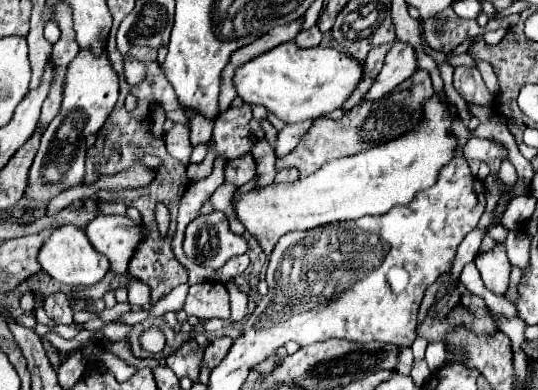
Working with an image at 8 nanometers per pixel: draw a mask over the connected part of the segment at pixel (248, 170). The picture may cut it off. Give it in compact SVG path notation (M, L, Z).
M245 155L243 159L233 159L225 167L225 183L231 183L235 187L245 185L255 177L255 161L251 155Z

